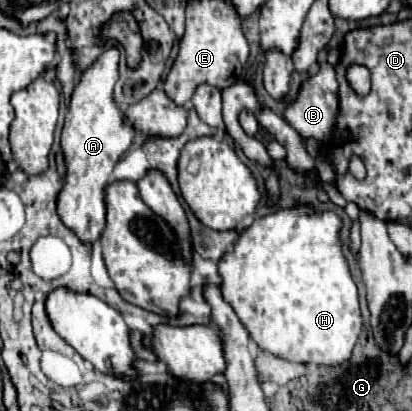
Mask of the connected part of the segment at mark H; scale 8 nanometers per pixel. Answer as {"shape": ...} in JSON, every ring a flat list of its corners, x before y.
{"shape":[[295,203,255,219,241,233,233,251,219,261,223,299,227,299,261,349,295,363,339,365,351,357,363,321,359,291,343,255,341,229,343,219,335,211,317,211,309,203]]}

